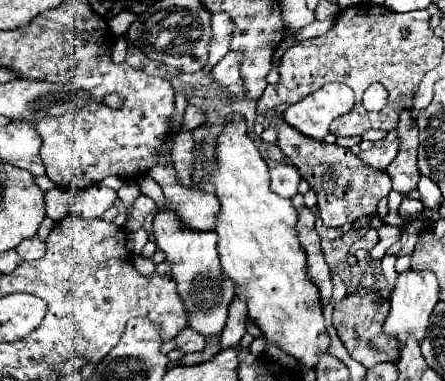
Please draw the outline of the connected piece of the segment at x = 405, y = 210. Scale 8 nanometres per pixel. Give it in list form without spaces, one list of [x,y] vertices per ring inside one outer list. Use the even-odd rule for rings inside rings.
[[[404,197],[402,205],[400,205],[400,215],[402,215],[402,219],[412,219],[412,217],[418,217],[422,211],[424,211],[424,205],[422,205],[418,199]]]

